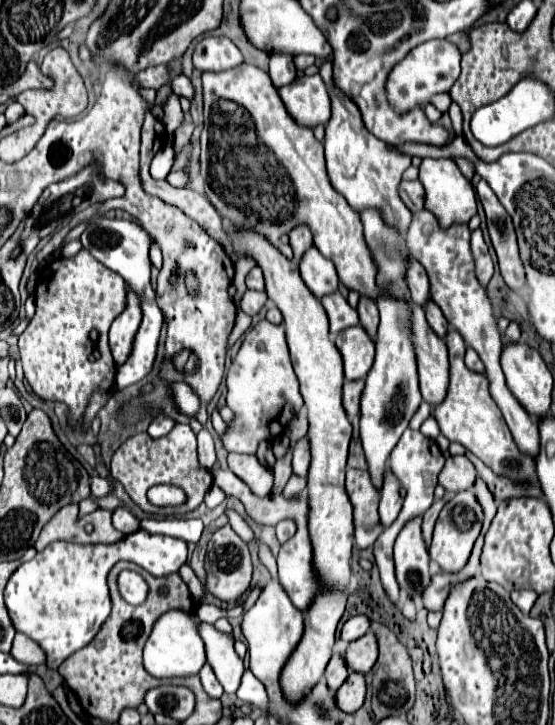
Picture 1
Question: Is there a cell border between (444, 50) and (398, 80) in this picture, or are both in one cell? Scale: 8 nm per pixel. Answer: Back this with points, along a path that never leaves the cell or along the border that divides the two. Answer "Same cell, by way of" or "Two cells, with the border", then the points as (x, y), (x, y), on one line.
Same cell, by way of (435, 69)

